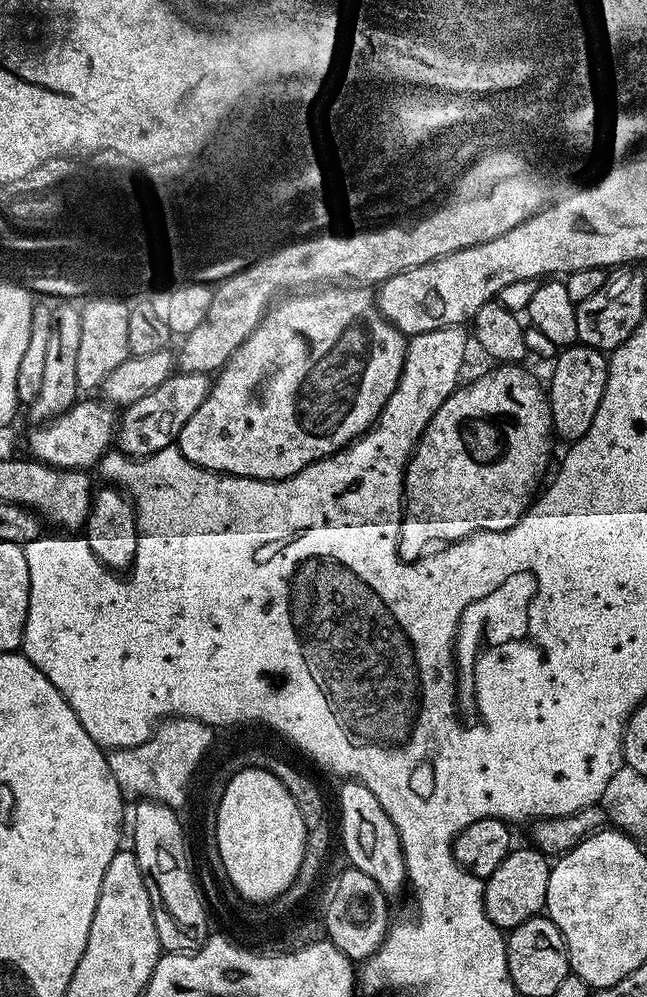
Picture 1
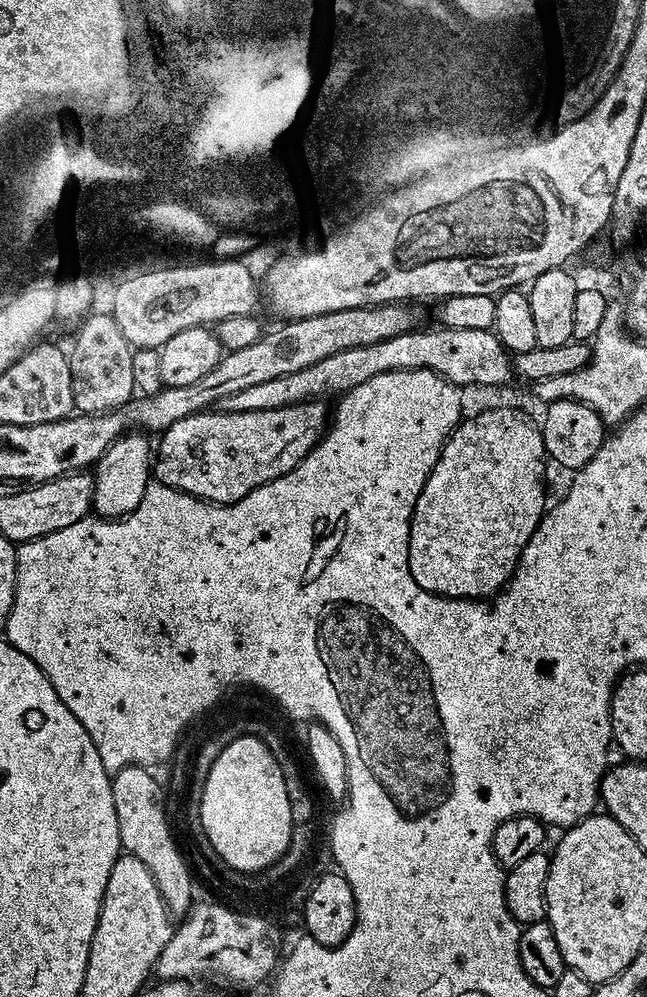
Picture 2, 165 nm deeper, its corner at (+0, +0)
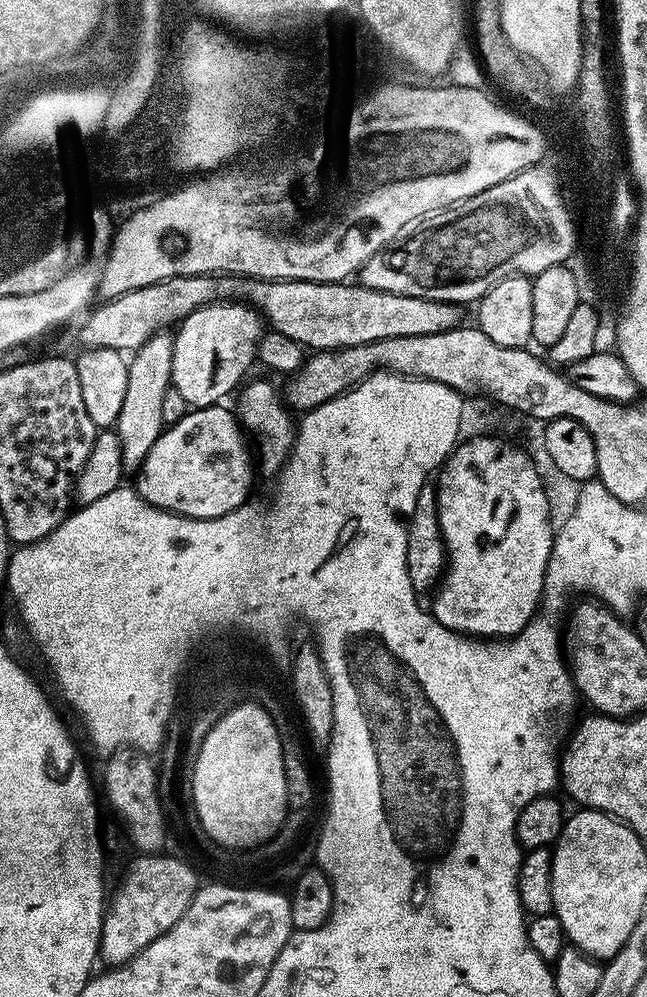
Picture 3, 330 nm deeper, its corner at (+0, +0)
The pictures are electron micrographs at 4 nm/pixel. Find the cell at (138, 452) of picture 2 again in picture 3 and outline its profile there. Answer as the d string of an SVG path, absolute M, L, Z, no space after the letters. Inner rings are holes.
M167 331L158 332L135 349L128 360L128 382L126 399L114 425L117 438L122 442L122 462L125 469L139 470L146 454L165 430L162 418L162 398L172 386L172 359L174 358L173 337Z

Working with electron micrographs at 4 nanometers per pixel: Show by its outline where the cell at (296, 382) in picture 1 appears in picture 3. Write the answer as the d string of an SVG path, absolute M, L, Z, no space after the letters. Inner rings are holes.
M211 404L208 408L192 408L177 424L165 427L163 434L146 454L144 464L135 473L134 487L140 493L140 499L155 508L165 508L167 512L176 512L179 516L189 516L199 520L218 518L230 514L235 508L249 503L252 492L252 456L244 445L245 433L237 413L220 404Z

